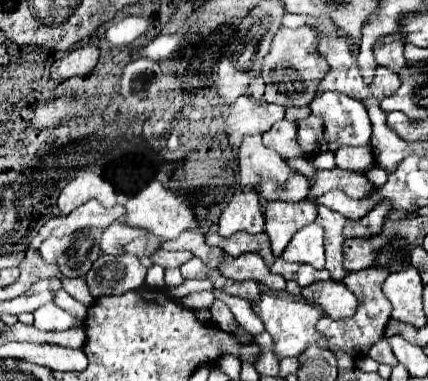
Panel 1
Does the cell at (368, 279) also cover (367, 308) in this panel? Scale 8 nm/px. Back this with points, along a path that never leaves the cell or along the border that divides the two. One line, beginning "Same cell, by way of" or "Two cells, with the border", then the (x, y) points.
Same cell, by way of (368, 294)

